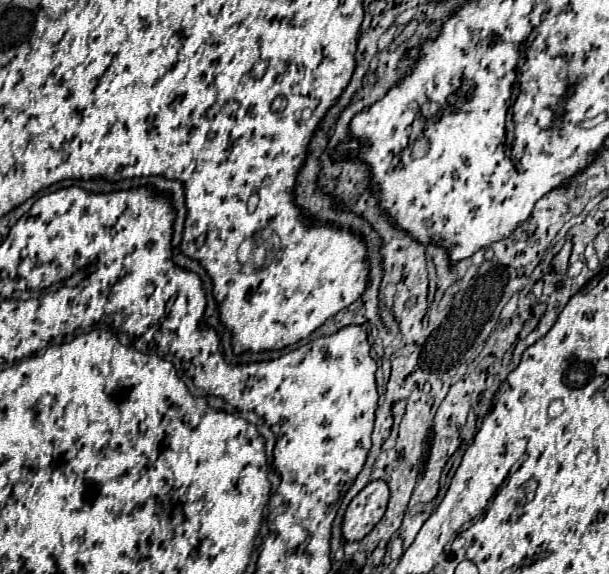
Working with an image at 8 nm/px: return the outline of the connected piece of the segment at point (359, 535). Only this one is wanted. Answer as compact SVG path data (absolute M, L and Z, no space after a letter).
M374 480L366 484L346 508L342 522L342 538L346 542L362 540L384 516L388 498L390 490L384 480Z

